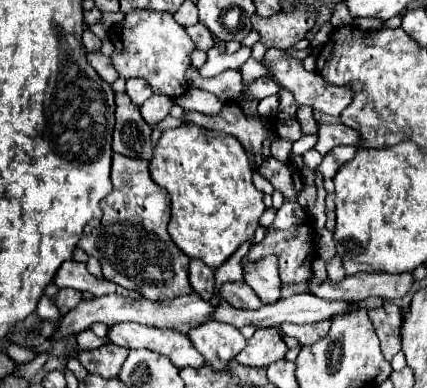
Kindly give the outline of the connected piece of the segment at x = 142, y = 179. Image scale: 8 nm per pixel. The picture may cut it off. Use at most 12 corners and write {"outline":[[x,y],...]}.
{"outline":[[115,153],[79,247],[145,299],[193,293],[149,163]]}

